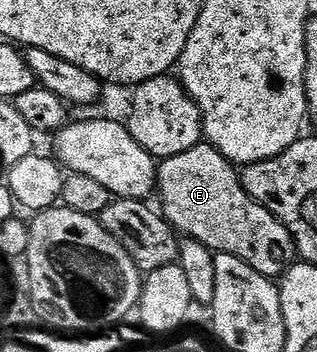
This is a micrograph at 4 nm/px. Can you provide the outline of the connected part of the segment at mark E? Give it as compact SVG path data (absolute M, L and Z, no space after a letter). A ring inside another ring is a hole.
M201 145L163 160L158 168L158 207L173 231L201 242L213 253L238 257L273 281L297 262L296 243L286 225L248 196L241 172L222 153Z

